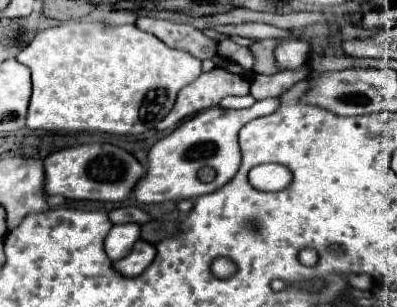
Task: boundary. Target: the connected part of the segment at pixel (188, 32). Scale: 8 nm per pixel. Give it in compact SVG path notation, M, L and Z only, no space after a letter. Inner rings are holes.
M139 18L137 26L149 34L155 34L161 38L167 46L187 50L195 58L205 60L211 58L217 50L217 40L207 36L203 30L189 26L189 24L177 24L169 20L157 20L157 18Z

